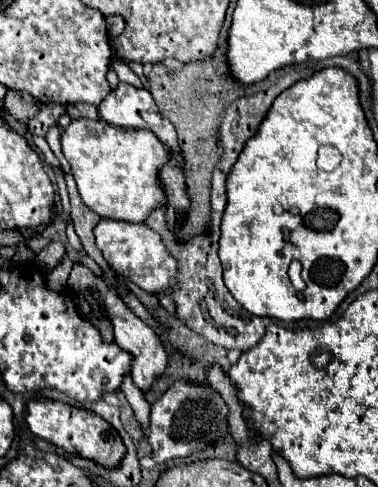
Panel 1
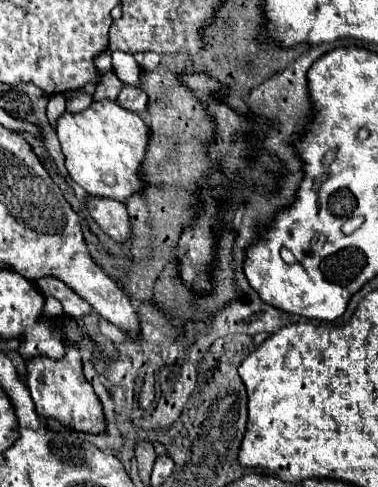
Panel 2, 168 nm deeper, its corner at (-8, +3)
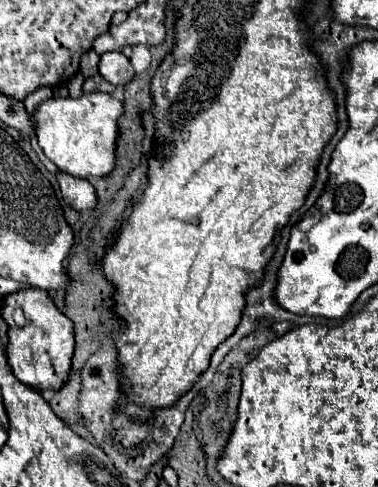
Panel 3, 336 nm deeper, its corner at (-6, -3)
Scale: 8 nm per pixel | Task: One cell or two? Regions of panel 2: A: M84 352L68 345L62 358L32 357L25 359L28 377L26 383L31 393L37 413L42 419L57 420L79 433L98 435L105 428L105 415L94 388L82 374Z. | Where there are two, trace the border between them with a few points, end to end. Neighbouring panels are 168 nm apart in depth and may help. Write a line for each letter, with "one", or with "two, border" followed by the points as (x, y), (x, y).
A: one

